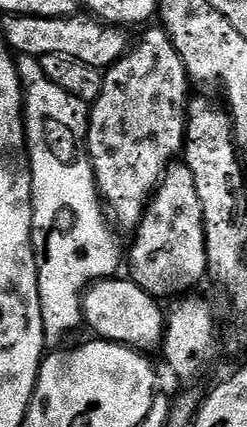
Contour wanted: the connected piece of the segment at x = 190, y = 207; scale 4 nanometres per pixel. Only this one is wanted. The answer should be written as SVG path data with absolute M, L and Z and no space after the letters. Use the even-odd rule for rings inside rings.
M175 162L166 170L162 184L154 192L146 215L137 231L133 232L134 244L128 247L128 267L130 263L129 278L134 280L144 293L153 299L170 301L175 297L185 296L193 292L194 286L203 278L207 278L206 269L206 238L204 237L204 209L200 209L200 197L196 193L196 181L192 181L192 173L187 169L185 162Z

